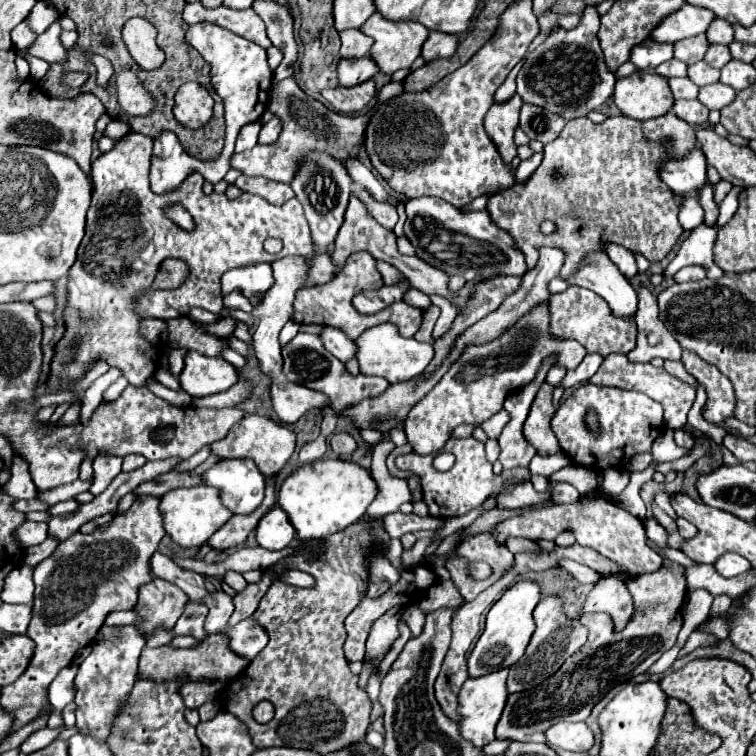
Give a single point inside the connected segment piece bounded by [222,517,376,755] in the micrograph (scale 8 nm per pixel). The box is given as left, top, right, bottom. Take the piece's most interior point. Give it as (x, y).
(302, 671)

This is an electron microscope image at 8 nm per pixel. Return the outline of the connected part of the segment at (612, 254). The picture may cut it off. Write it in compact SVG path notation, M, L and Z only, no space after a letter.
M612 245L612 247L608 249L608 257L610 257L610 261L612 261L612 263L614 263L626 277L634 277L634 275L638 275L636 257L634 257L632 251L626 251L626 249L622 249L622 247Z

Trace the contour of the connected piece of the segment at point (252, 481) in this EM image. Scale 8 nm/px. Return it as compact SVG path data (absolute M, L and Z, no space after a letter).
M224 459L204 473L204 483L220 489L222 503L240 515L248 515L264 501L266 477L252 459Z

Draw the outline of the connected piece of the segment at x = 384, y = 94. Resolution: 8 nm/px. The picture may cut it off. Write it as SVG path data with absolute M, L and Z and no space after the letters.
M390 81L386 83L382 89L380 89L380 95L378 95L378 101L384 101L384 99L390 99L390 97L396 97L404 91L402 83L396 83L396 81Z

